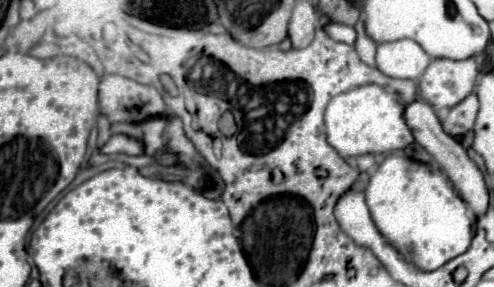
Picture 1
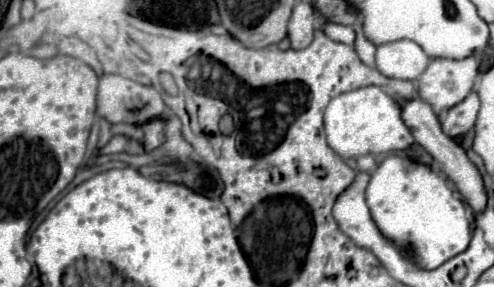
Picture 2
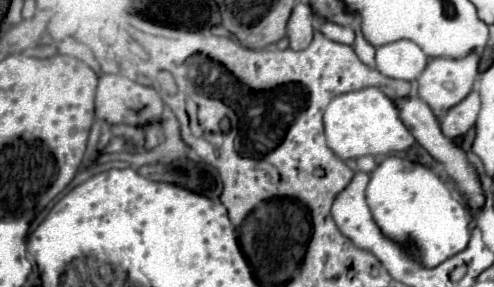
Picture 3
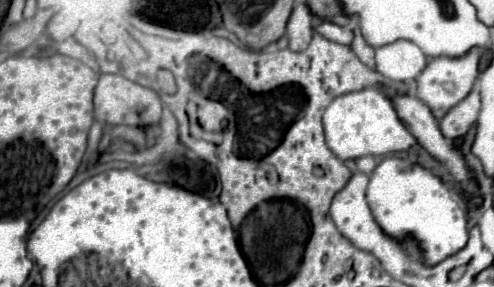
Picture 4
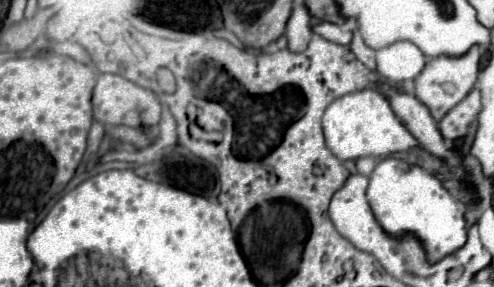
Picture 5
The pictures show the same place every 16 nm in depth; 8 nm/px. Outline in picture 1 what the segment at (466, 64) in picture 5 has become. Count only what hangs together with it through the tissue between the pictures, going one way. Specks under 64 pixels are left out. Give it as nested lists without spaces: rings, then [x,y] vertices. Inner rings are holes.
[[[434,60],[420,78],[420,96],[436,110],[460,104],[474,88],[478,76],[476,60]]]

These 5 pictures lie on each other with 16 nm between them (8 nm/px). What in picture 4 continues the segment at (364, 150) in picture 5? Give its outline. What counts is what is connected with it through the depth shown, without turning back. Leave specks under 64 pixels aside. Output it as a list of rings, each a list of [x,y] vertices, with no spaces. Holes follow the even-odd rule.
[[[378,86],[362,88],[334,98],[326,108],[322,122],[324,122],[326,144],[340,160],[394,154],[394,152],[408,150],[416,144],[414,136],[400,122],[392,106],[392,100]]]

